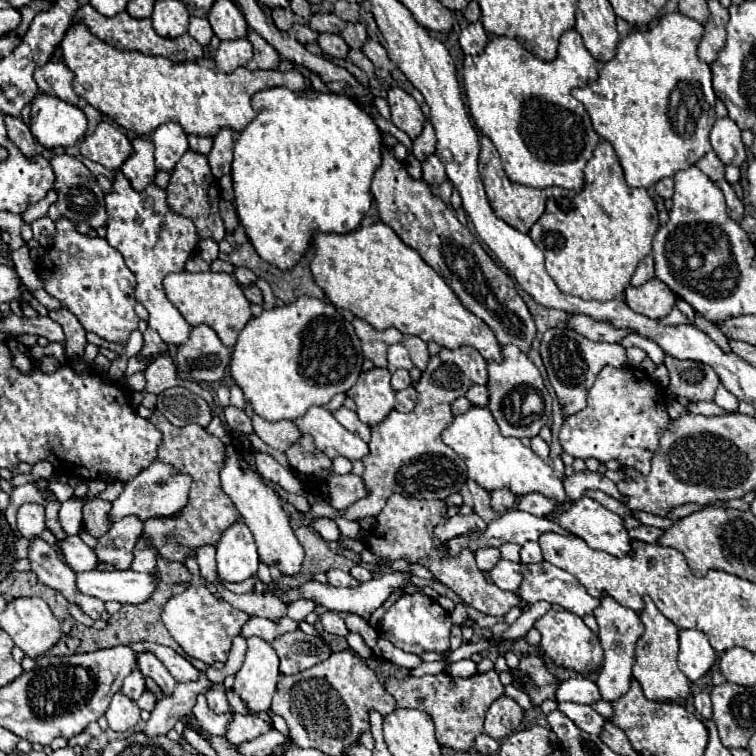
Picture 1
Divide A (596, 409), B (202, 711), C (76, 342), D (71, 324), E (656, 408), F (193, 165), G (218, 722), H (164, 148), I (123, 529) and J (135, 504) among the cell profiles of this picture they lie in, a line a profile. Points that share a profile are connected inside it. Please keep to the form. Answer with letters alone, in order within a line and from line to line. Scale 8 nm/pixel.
A E
B G
C D
F
H
I
J

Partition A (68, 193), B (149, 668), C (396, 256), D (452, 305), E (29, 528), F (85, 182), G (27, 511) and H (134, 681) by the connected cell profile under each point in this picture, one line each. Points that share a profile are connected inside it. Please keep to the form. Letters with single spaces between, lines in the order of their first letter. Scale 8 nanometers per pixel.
A F
B
C D
E G
H

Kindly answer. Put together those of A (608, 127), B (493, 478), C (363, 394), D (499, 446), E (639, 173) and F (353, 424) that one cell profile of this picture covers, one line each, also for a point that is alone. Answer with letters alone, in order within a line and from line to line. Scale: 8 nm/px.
A E
B D
C
F

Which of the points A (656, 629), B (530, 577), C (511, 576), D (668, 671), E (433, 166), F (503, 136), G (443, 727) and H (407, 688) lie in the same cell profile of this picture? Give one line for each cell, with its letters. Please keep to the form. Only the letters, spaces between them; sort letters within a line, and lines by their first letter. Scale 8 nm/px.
A D
B
C
E
F
G H

